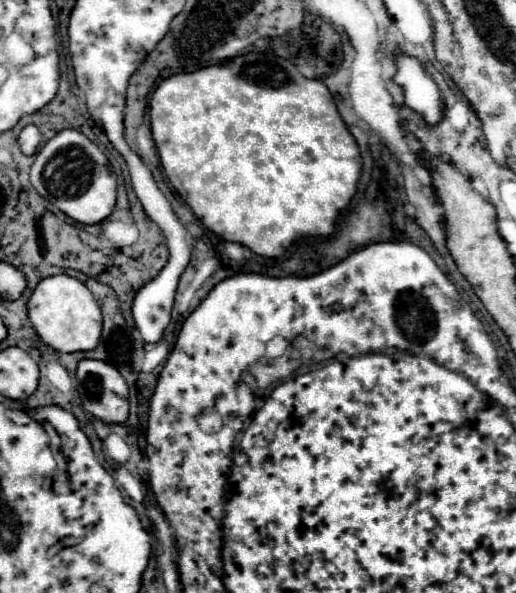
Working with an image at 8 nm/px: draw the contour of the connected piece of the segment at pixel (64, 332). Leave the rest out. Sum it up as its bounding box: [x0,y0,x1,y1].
[28,275,102,353]

